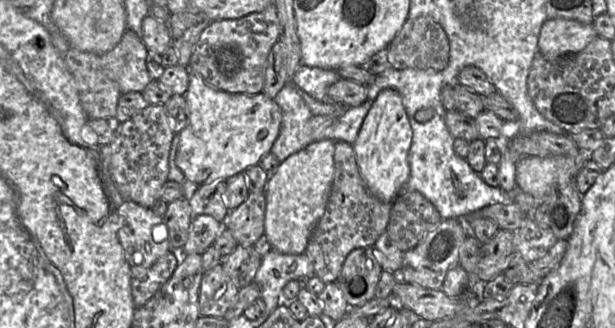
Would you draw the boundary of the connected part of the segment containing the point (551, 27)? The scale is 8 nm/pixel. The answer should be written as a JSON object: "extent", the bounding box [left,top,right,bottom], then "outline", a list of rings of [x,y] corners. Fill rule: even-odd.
{"extent":[538,18,596,59],"outline":[[[563,18],[547,19],[540,29],[538,52],[548,59],[576,53],[596,36],[593,24]]]}

